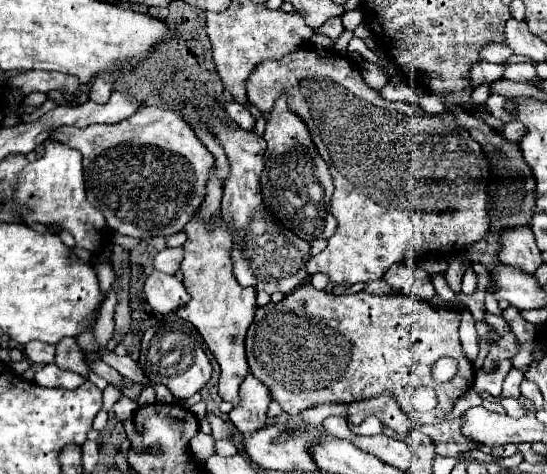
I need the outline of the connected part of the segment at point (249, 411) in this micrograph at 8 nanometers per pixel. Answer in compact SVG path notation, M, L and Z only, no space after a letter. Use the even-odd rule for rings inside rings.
M249 374L239 390L239 406L235 406L229 412L229 420L241 434L255 432L265 426L269 402L271 402L269 390Z

